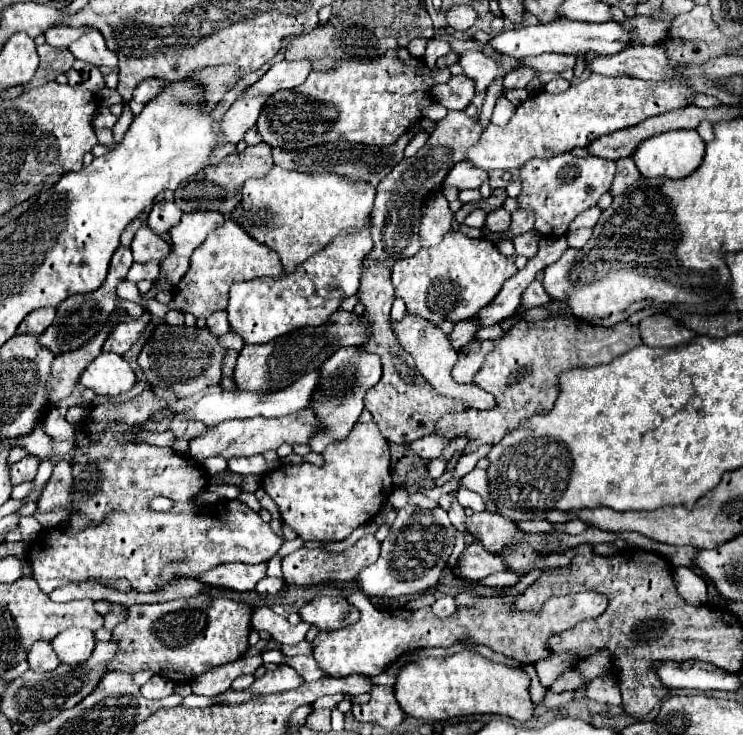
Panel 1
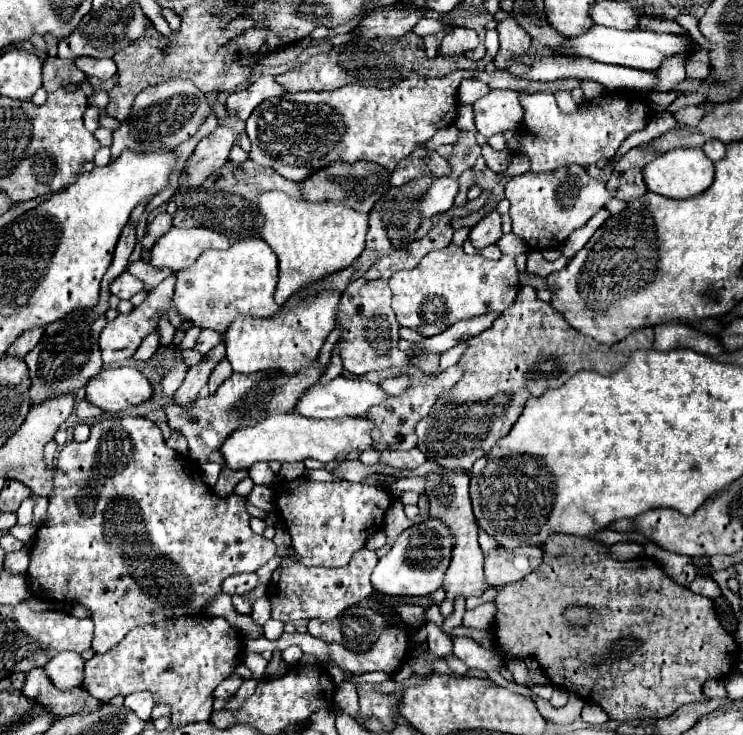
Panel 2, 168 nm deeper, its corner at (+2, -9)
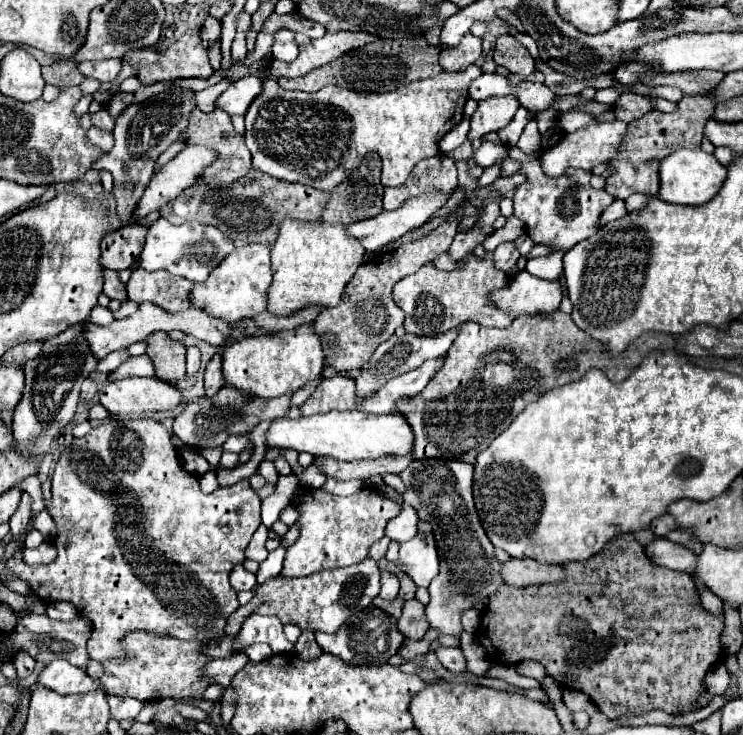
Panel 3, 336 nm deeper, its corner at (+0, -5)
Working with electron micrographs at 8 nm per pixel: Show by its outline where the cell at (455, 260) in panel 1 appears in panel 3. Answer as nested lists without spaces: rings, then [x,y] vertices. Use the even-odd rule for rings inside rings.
[[[486,253],[486,259],[472,257],[466,267],[454,271],[438,271],[432,263],[424,265],[410,277],[404,277],[394,285],[394,301],[406,313],[404,329],[412,335],[434,337],[442,335],[466,321],[474,321],[478,325],[492,325],[492,327],[510,327],[512,319],[502,313],[494,303],[488,299],[488,293],[504,287],[508,275],[494,269],[492,253]]]

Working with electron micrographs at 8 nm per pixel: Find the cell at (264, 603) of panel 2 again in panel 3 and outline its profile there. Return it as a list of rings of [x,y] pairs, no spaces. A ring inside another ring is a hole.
[[[250,615],[232,641],[232,653],[244,653],[244,649],[254,643],[268,643],[276,655],[294,651],[294,645],[284,637],[282,623],[276,617]]]

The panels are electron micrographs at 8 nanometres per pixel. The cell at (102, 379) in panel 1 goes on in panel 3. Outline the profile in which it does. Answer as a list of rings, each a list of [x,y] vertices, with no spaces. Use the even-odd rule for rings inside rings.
[[[132,377],[114,381],[100,393],[100,403],[118,417],[148,411],[170,411],[182,403],[182,393],[156,377]]]

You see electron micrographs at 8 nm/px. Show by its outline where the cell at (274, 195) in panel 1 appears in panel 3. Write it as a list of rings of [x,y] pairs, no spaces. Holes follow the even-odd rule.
[[[284,219],[278,239],[272,247],[272,285],[268,291],[266,311],[272,315],[294,315],[296,311],[318,305],[322,309],[336,307],[346,283],[352,279],[364,259],[364,247],[346,235],[344,225],[300,223]]]

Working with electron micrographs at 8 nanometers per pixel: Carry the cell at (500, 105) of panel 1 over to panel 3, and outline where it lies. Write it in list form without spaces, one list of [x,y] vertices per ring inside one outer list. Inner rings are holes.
[[[482,141],[482,145],[476,151],[472,151],[472,159],[480,167],[492,167],[504,155],[506,147],[502,143],[490,143],[490,141]]]

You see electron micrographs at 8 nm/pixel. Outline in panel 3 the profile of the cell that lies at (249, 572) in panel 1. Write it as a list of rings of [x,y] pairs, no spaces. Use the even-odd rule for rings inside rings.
[[[242,565],[234,567],[234,571],[230,573],[230,583],[236,591],[248,591],[248,589],[256,589],[256,575],[246,571]]]

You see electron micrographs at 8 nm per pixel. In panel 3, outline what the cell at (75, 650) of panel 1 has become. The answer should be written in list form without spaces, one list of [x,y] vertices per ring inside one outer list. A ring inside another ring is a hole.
[[[62,659],[48,663],[38,675],[38,683],[50,691],[56,691],[58,695],[102,691],[102,683],[96,683],[82,669]]]

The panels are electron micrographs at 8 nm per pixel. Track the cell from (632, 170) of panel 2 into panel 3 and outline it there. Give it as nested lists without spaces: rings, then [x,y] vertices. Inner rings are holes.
[[[710,93],[704,95],[684,95],[678,101],[678,111],[674,113],[662,113],[662,111],[650,111],[638,121],[628,123],[626,135],[622,137],[622,143],[618,145],[618,155],[608,161],[608,167],[614,171],[606,179],[606,191],[616,199],[628,199],[632,193],[646,193],[646,195],[658,195],[660,179],[658,179],[658,163],[662,157],[678,151],[678,149],[696,149],[702,143],[702,131],[714,113],[714,101],[710,99]]]

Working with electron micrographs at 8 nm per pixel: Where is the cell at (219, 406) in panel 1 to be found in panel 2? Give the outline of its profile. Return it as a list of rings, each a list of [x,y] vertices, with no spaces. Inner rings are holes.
[[[336,377],[328,383],[316,383],[304,391],[304,395],[298,399],[296,407],[292,413],[304,415],[304,417],[314,417],[314,419],[326,419],[326,417],[348,417],[348,415],[366,415],[368,407],[378,405],[384,401],[388,393],[384,393],[376,383],[360,381],[360,379],[350,379],[350,377]]]

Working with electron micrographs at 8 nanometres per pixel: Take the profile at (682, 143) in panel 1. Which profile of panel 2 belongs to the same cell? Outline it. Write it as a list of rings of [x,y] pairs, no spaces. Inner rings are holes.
[[[672,149],[658,155],[652,163],[648,163],[642,171],[644,183],[650,191],[672,197],[672,199],[688,199],[706,191],[714,181],[714,163],[706,157],[702,149]]]

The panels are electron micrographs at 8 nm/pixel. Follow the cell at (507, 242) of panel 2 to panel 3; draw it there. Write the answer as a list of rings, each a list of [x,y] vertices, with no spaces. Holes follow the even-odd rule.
[[[502,243],[494,251],[494,267],[498,267],[498,271],[504,271],[506,275],[514,275],[518,271],[516,269],[518,257],[520,257],[520,253],[514,243]]]

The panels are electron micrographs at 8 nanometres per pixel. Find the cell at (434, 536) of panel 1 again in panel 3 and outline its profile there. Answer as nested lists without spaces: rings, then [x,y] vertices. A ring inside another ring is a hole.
[[[418,533],[414,539],[400,545],[400,559],[394,563],[412,577],[416,587],[428,587],[438,575],[440,559],[432,533]]]

